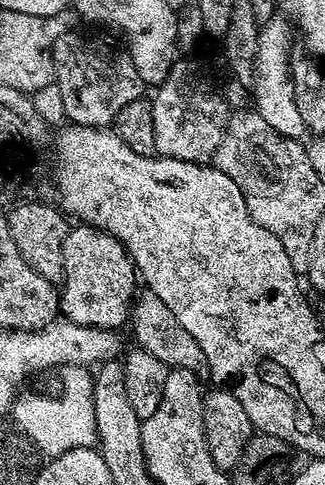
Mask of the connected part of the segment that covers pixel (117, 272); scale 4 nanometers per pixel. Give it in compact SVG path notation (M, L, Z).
M88 226L70 227L63 242L63 274L65 279L59 288L59 312L64 319L79 326L114 330L120 329L124 320L126 323L130 319L133 302L139 291L139 273L124 246L111 233Z

